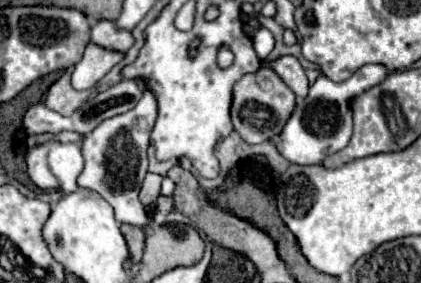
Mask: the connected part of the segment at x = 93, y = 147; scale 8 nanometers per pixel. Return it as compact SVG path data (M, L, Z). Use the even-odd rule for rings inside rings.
M146 91L134 109L102 121L92 133L88 133L82 139L84 171L78 177L78 185L94 189L98 195L102 195L114 207L116 219L120 223L144 227L152 219L150 209L140 203L138 191L148 171L146 149L154 121L156 121L156 99L150 91Z

